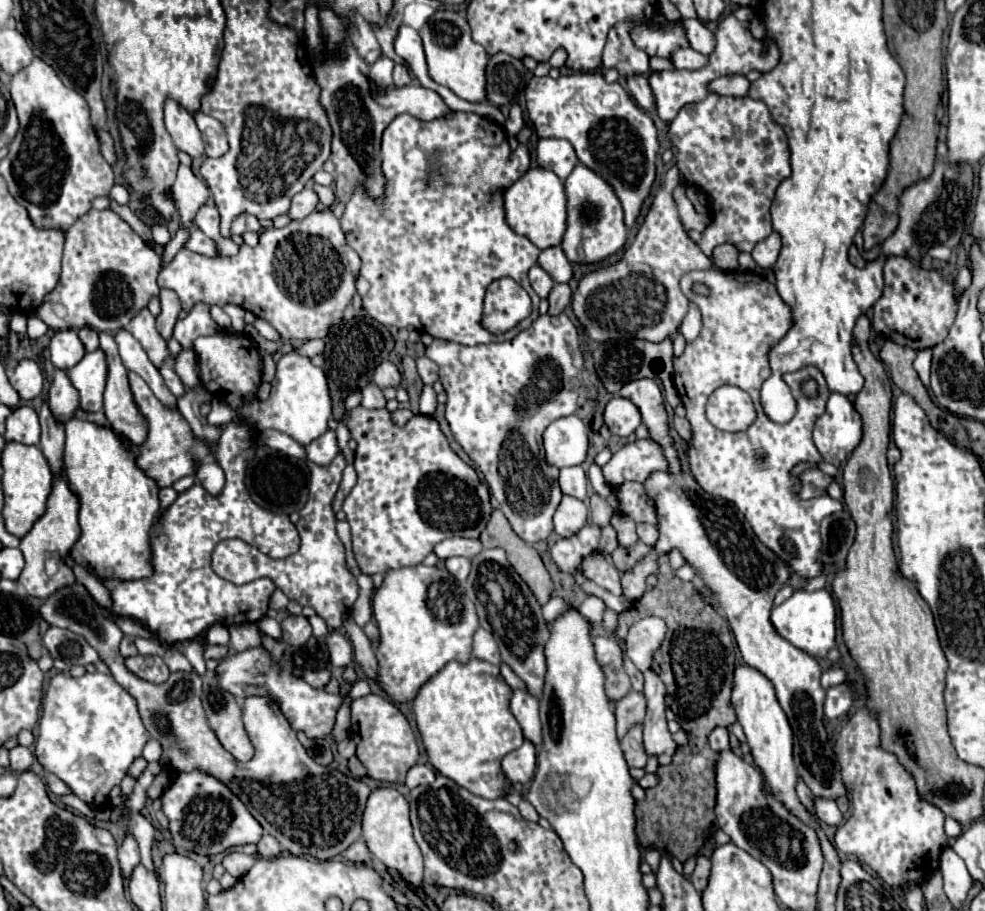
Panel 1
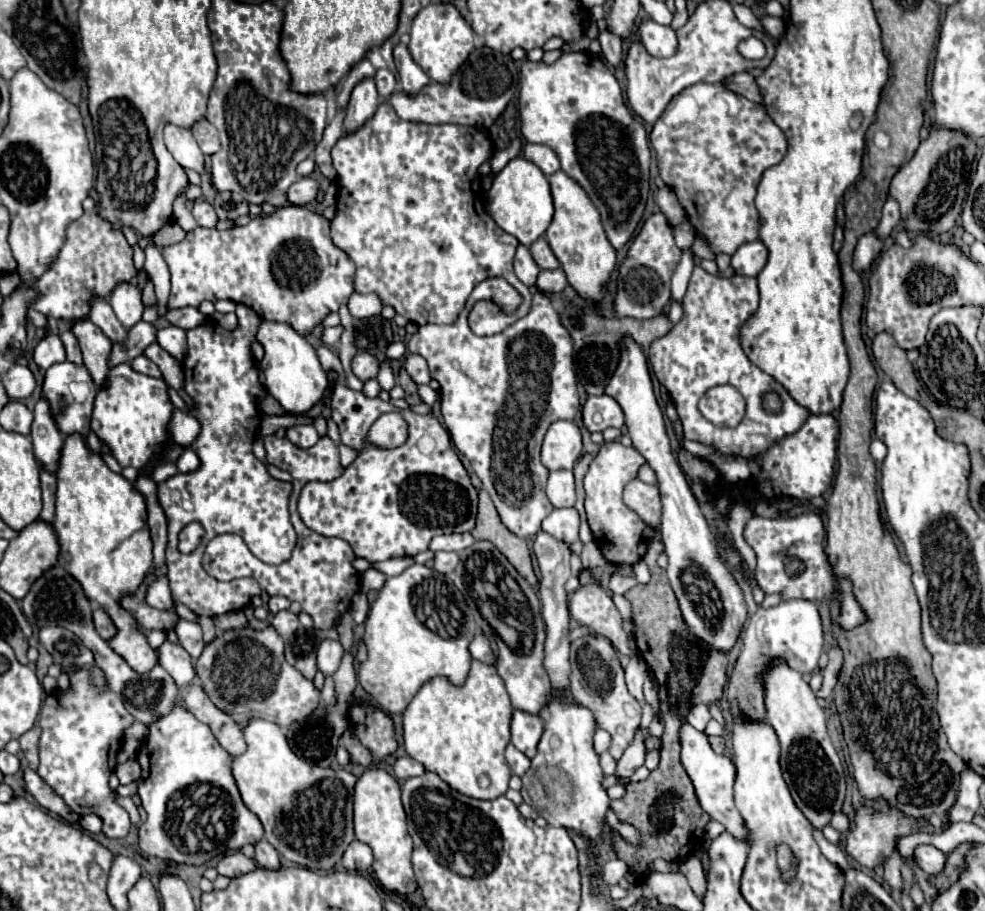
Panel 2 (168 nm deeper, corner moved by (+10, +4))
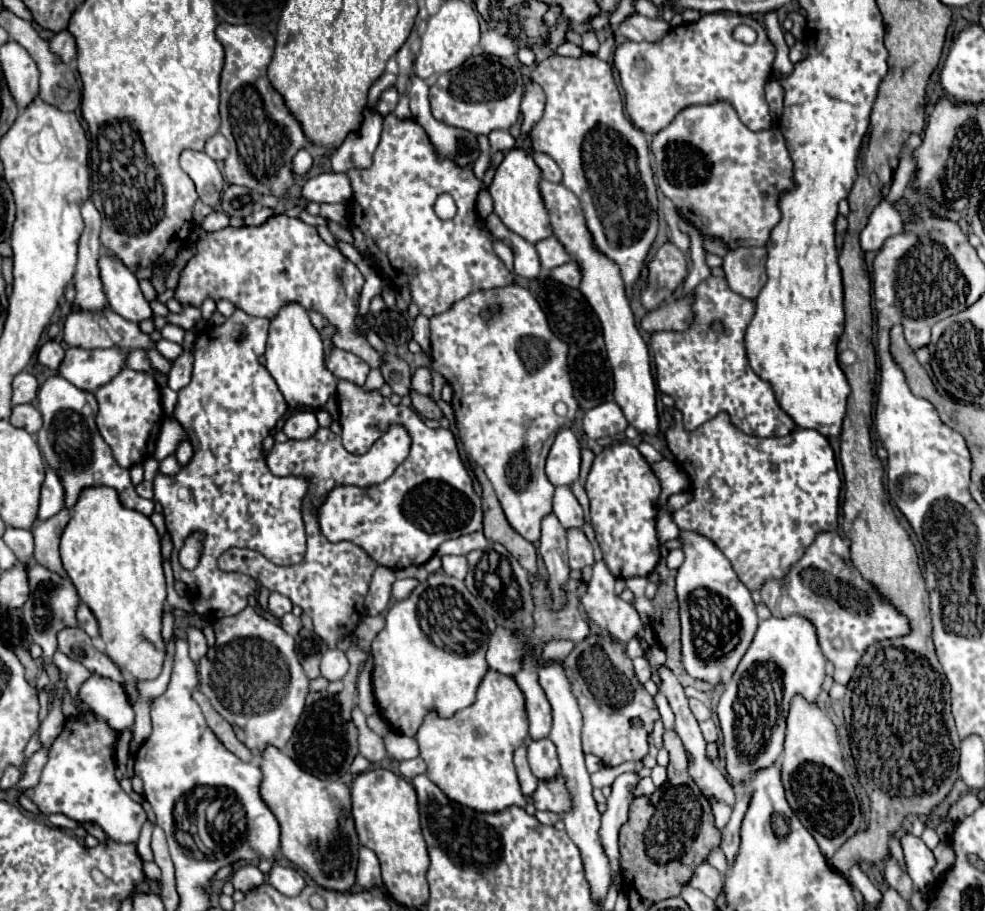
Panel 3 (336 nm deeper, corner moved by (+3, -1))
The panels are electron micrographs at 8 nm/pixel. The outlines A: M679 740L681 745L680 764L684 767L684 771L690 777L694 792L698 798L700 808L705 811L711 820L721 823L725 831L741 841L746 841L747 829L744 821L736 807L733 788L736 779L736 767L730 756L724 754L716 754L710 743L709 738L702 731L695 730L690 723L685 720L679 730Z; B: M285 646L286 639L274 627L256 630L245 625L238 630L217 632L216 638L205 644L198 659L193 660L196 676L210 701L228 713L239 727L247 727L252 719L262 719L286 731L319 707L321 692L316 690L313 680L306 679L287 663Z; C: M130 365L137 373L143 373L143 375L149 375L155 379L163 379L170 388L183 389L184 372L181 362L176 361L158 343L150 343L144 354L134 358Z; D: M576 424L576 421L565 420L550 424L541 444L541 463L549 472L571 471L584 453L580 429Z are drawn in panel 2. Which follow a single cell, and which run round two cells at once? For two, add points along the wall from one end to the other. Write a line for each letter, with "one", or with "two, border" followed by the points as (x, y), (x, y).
A: one
B: one
C: two, border (144, 354), (157, 366), (163, 378)
D: one

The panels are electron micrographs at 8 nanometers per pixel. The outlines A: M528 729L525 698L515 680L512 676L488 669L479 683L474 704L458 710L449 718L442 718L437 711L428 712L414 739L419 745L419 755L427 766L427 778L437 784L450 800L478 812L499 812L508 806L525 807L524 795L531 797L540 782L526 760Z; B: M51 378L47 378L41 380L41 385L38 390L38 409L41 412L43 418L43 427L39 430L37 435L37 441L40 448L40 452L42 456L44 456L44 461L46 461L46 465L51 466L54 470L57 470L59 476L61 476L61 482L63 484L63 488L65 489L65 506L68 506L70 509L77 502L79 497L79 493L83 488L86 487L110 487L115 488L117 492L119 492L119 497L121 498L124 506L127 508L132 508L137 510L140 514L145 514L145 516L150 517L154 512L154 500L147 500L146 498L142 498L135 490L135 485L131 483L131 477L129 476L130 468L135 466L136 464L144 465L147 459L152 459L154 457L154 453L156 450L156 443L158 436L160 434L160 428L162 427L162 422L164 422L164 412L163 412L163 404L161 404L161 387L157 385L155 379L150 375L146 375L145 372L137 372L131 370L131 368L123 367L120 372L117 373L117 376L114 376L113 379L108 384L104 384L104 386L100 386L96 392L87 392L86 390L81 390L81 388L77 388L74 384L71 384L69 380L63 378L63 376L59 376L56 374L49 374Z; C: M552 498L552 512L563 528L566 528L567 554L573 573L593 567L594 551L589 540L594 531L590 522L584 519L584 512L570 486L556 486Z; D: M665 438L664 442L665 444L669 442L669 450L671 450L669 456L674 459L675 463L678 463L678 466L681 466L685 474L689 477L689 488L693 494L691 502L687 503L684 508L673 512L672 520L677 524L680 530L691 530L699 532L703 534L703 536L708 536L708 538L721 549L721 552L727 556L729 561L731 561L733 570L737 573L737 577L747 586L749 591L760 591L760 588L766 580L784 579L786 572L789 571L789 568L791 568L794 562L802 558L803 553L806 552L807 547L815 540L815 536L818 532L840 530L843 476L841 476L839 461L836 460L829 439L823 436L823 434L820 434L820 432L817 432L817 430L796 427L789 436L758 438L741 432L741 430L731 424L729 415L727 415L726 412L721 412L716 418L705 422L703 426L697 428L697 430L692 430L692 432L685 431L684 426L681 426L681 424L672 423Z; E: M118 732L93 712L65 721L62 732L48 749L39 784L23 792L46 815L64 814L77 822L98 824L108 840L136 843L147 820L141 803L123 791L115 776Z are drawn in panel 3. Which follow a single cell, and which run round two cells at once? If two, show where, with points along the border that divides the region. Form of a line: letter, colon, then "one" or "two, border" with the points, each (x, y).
A: two, border (525, 745), (520, 745), (513, 752), (514, 768), (520, 789), (524, 794)
B: two, border (94, 392), (98, 405), (95, 416), (96, 427), (112, 457), (122, 467), (128, 469)
C: two, border (566, 528), (578, 527), (588, 540)
D: one
E: one

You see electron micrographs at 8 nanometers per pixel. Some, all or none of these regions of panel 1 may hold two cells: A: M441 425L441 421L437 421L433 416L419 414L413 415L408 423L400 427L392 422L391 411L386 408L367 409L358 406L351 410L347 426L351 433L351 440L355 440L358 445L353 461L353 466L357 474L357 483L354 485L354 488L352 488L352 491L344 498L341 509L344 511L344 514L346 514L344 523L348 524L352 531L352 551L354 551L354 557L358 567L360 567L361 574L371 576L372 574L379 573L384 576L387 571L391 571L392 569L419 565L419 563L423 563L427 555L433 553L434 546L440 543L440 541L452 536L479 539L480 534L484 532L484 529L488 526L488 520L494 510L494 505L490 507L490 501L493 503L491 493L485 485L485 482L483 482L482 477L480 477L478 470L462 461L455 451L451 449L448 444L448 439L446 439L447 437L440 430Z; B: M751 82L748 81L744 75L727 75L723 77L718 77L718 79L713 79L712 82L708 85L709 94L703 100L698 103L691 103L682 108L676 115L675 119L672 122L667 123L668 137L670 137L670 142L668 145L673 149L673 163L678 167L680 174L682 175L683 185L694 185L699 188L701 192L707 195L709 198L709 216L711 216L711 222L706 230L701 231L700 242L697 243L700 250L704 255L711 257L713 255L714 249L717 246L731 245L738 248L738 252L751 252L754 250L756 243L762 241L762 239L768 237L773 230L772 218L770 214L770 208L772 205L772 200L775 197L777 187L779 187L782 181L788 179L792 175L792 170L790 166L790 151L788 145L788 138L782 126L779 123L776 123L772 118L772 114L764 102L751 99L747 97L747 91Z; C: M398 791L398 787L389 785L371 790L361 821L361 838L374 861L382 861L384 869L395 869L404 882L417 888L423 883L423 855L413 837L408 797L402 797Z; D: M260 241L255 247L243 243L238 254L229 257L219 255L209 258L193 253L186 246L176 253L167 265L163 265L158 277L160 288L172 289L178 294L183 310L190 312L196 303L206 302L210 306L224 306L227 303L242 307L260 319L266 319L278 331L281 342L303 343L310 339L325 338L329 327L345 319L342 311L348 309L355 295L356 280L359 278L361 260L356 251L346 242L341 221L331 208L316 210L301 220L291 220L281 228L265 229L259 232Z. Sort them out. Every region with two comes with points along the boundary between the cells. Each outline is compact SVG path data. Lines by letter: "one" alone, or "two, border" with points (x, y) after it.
A: one
B: two, border (709, 92), (716, 92), (722, 95), (746, 96)
C: one
D: one

